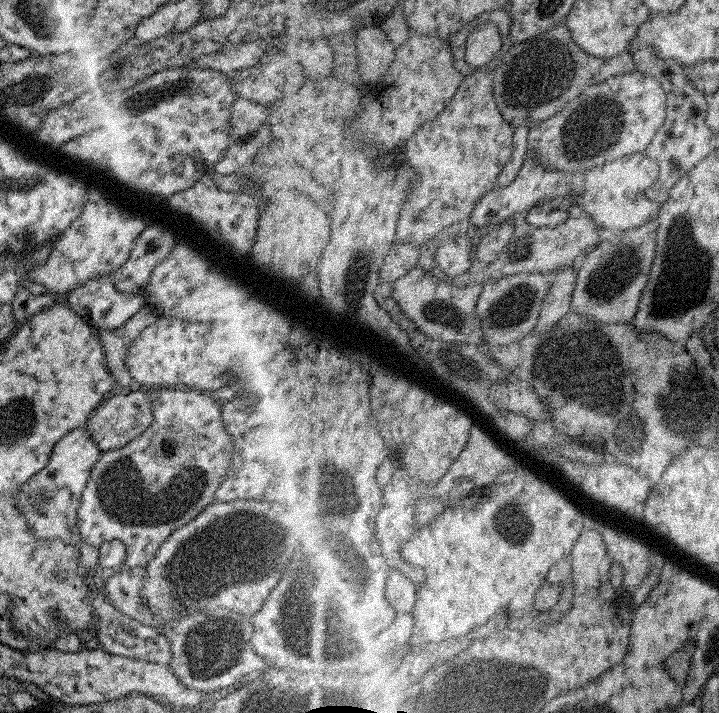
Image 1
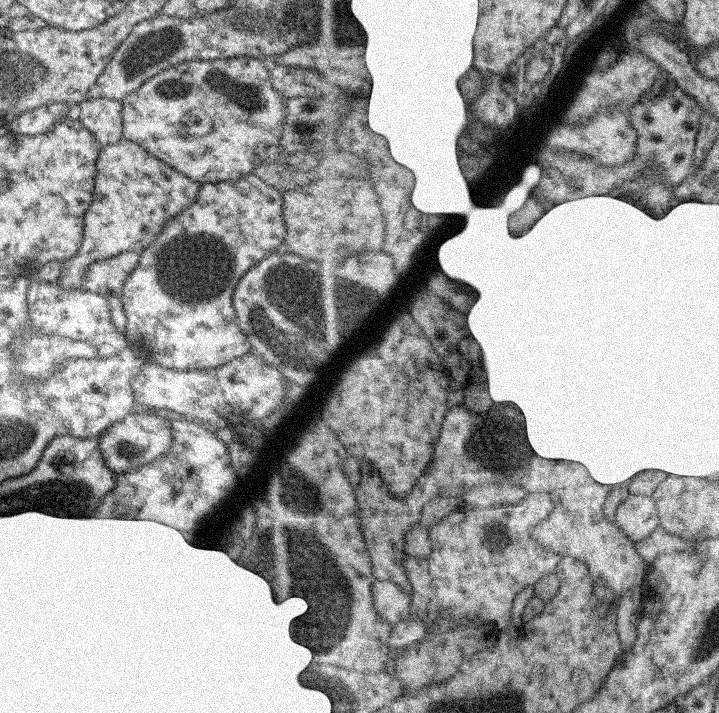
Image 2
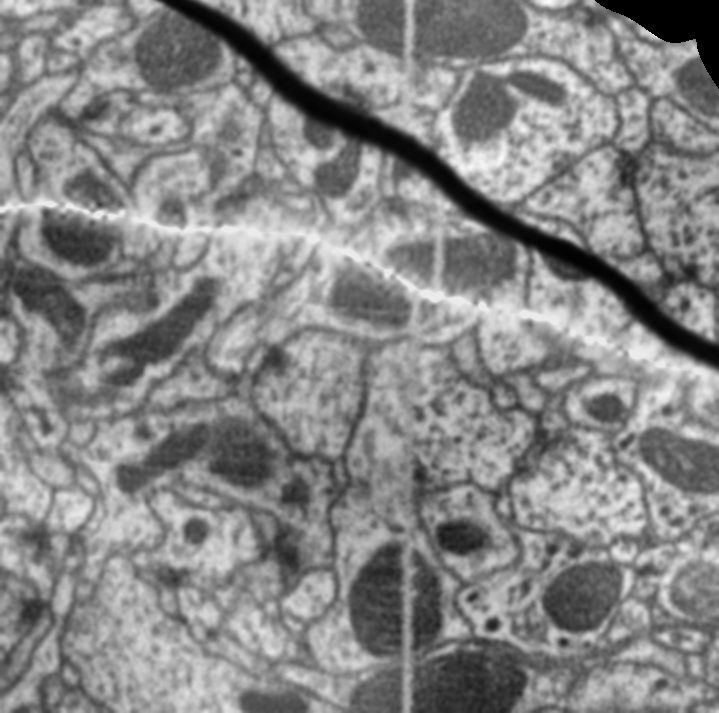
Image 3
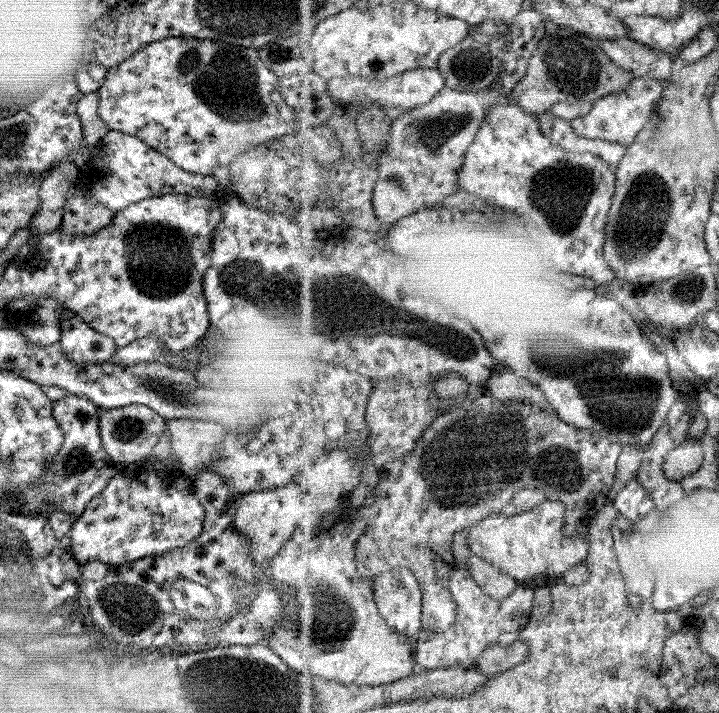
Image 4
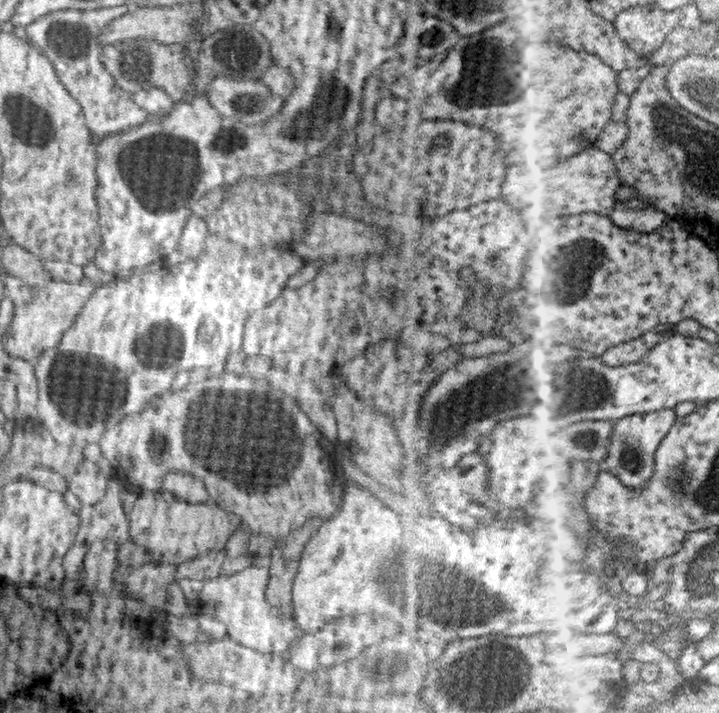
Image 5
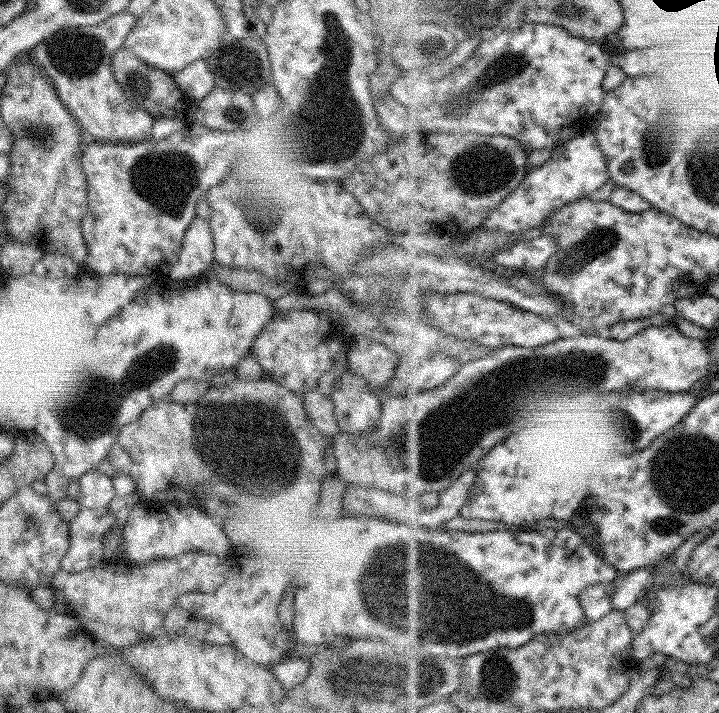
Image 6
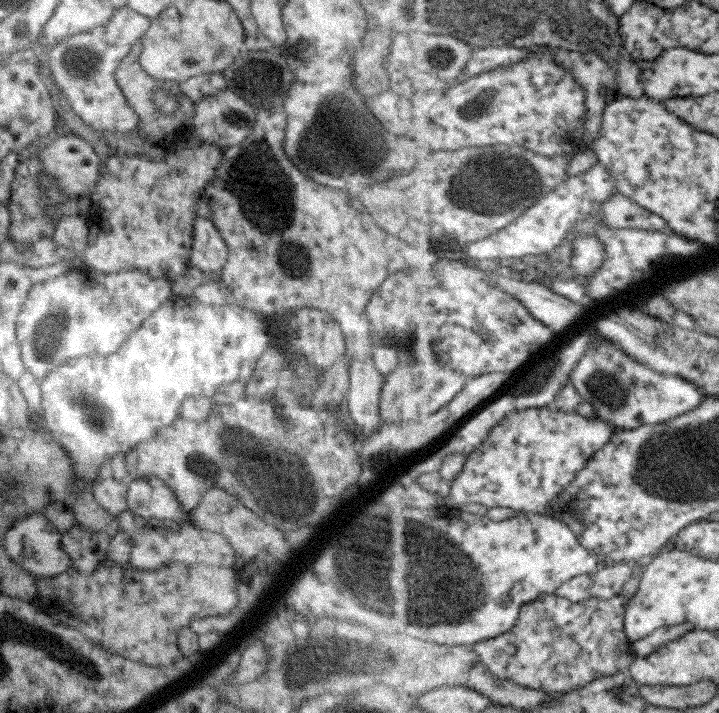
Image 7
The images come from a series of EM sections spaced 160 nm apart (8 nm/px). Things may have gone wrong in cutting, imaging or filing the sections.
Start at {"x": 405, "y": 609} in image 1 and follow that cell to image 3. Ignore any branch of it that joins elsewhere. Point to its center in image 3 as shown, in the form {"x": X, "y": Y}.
{"x": 311, "y": 595}

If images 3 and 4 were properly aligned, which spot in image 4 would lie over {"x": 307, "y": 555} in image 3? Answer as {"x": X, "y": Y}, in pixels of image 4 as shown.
{"x": 406, "y": 565}

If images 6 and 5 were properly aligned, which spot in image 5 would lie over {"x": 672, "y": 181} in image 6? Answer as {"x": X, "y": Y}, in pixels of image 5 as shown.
{"x": 673, "y": 193}

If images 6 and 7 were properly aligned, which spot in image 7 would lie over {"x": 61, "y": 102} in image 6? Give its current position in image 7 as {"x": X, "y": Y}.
{"x": 66, "y": 108}

